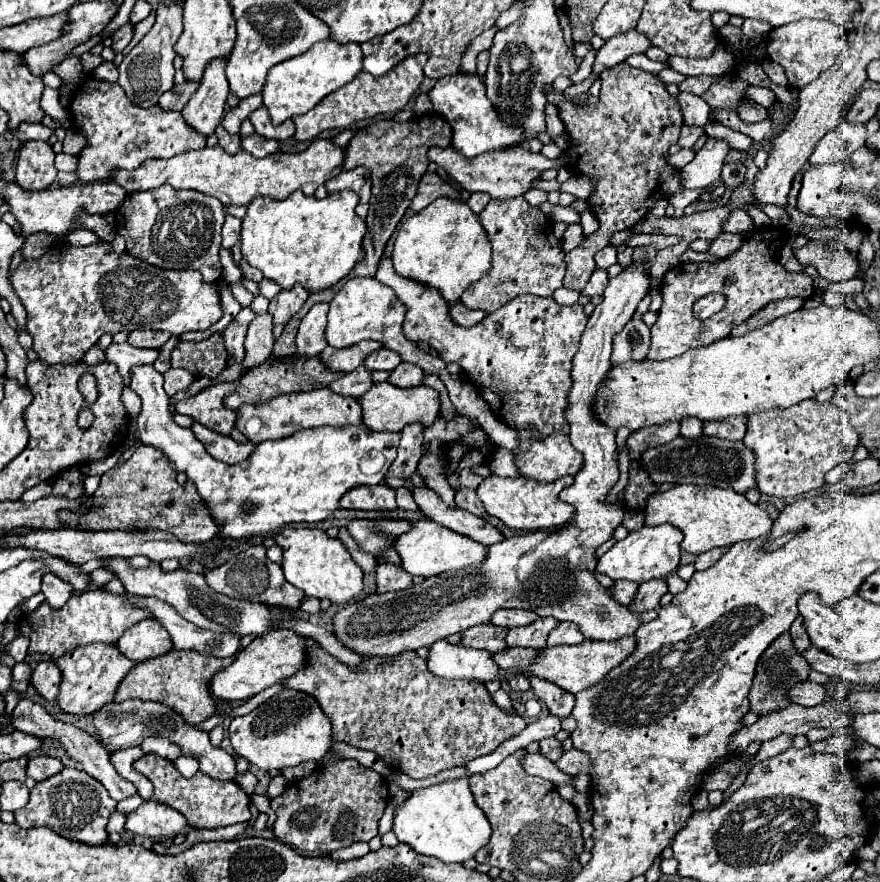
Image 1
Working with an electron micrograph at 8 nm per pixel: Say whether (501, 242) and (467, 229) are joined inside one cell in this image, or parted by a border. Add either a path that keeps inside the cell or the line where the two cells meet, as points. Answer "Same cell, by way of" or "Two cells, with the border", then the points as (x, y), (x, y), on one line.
Two cells, with the border (482, 277), (485, 277), (490, 272), (492, 266), (493, 249), (490, 240), (486, 235), (486, 230), (482, 227), (482, 224), (479, 224), (478, 214)

